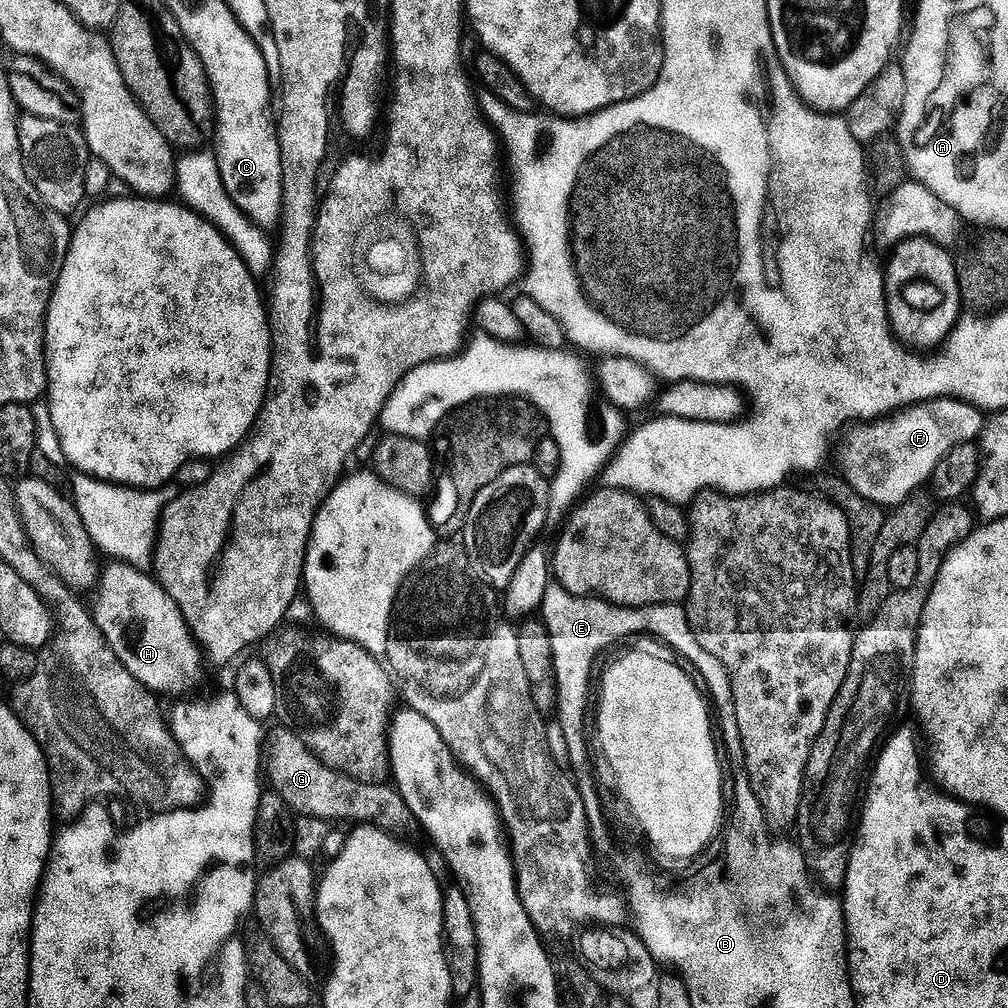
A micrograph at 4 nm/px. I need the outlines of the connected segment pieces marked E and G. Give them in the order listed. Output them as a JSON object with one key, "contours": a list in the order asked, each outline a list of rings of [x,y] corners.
{"contours":[[[[550,586],[546,590],[542,605],[542,619],[552,639],[556,668],[594,668],[597,663],[596,655],[603,648],[608,648],[611,644],[626,639],[627,636],[640,636],[643,632],[648,636],[661,636],[676,652],[683,650],[684,632],[686,636],[686,612],[680,604],[655,604],[649,608],[626,608],[599,598],[571,596],[565,588],[559,586]]],[[[291,727],[267,733],[262,748],[263,764],[272,783],[269,784],[271,791],[281,797],[285,809],[293,808],[297,817],[309,816],[327,822],[337,820],[347,826],[371,826],[397,838],[408,838],[412,831],[417,831],[416,815],[406,806],[399,790],[385,783],[366,784],[328,768]]]]}

